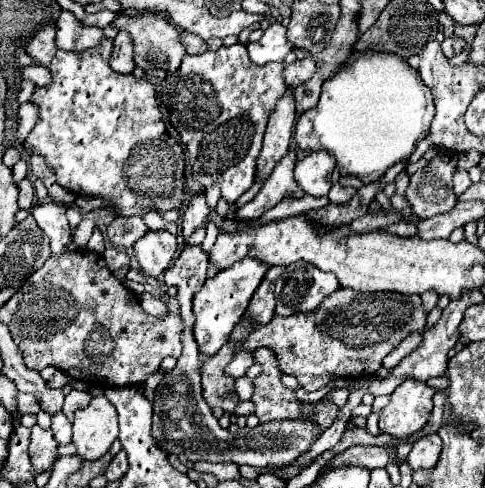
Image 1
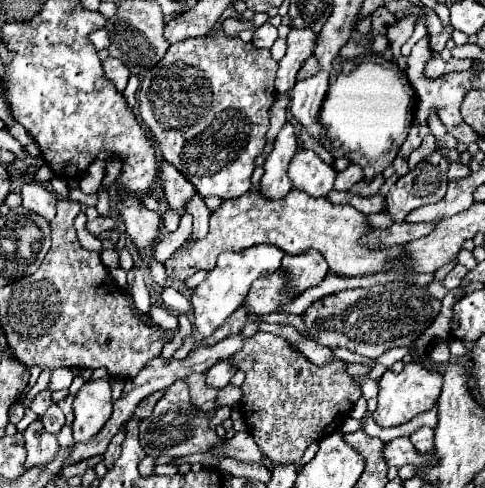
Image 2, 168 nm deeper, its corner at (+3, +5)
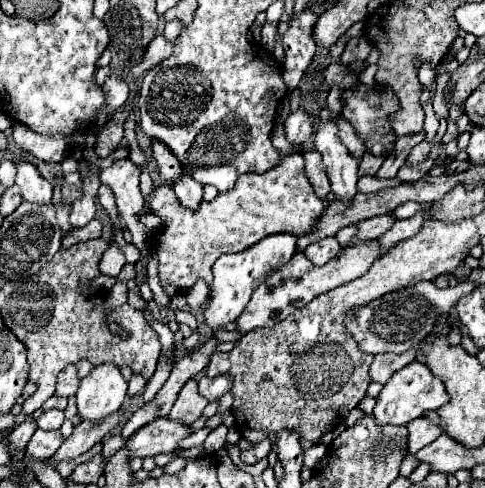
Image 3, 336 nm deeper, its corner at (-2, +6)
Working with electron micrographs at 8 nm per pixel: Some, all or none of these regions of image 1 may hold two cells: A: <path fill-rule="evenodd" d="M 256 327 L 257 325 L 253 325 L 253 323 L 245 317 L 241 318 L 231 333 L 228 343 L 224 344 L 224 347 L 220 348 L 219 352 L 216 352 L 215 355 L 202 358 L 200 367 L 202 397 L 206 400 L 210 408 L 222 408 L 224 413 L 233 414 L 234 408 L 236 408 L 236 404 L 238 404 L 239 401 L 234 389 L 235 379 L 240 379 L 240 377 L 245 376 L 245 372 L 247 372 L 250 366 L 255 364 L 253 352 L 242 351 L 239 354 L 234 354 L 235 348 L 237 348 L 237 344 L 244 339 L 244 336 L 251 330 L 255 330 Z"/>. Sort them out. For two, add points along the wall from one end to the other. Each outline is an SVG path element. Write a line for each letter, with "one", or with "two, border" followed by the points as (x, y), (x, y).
A: two, border (235, 354), (223, 370), (234, 379)

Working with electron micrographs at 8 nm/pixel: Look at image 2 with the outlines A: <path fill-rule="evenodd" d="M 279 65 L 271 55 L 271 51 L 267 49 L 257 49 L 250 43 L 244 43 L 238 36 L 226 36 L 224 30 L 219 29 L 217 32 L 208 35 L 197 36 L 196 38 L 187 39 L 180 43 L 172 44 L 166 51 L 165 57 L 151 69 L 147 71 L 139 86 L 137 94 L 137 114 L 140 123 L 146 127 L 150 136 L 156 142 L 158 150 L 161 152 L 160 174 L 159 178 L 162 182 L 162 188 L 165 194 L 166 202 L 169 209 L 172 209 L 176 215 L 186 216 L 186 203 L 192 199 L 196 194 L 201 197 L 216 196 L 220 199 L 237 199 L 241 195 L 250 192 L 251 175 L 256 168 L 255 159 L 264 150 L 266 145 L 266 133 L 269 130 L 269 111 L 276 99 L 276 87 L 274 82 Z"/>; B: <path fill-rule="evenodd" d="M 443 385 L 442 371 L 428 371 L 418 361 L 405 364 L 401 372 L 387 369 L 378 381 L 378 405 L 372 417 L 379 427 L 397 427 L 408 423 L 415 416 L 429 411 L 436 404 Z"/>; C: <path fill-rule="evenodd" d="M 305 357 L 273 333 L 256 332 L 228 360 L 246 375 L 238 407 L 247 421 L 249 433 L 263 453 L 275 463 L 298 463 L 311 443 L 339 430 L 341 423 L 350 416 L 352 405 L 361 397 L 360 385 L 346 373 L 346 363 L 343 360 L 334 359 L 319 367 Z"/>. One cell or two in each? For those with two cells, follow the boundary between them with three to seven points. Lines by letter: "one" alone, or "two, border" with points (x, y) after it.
A: two, border (161, 159), (170, 162), (194, 187), (197, 193)
B: one
C: one

